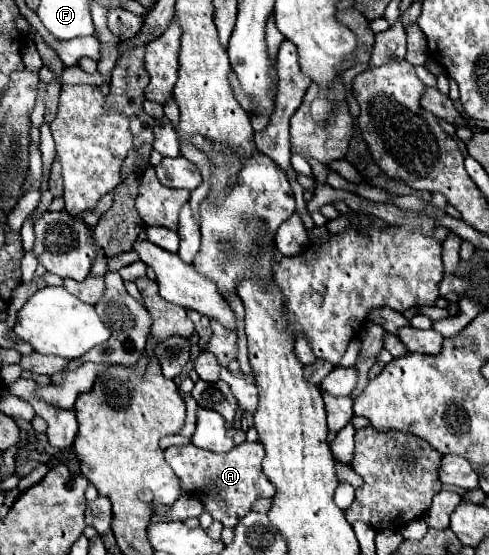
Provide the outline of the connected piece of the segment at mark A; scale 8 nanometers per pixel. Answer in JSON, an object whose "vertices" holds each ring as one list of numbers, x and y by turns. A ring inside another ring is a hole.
{"vertices":[[241,443,233,447,231,453,223,455,197,449,195,445,165,449,165,461,181,479,183,491,187,495,191,491,193,497,199,497,199,501,205,505,205,511,225,527,235,527,251,511,251,505,257,499,273,497,275,489,269,485,269,479,261,471,263,457,265,449,261,443]]}

